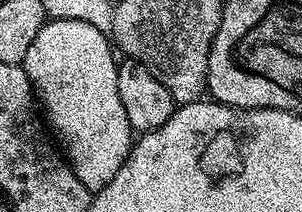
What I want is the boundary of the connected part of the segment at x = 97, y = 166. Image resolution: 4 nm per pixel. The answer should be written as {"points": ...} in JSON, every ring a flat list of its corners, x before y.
{"points":[[52,19,46,20,39,35,35,35,35,43,31,43,23,66,52,136,59,142,79,183,90,191,102,189,111,183,111,179,115,179,115,175,119,175,135,140,135,131,129,126,127,111,123,111,123,102,119,99,117,66,111,59,110,38,91,27,91,23]]}

